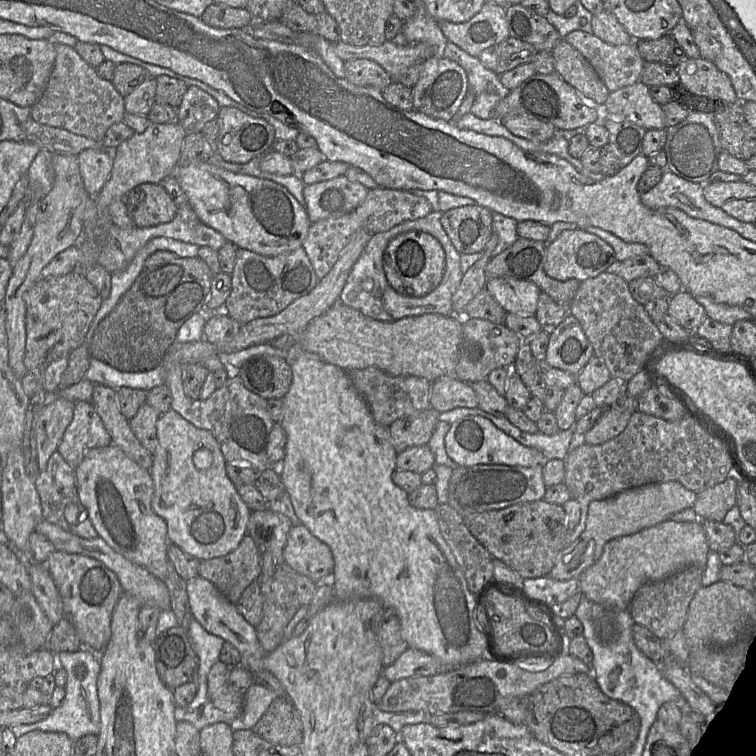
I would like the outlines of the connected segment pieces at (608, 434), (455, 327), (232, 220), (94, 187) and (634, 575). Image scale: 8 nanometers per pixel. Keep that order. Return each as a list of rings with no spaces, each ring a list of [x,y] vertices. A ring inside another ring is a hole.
[[[615,402],[585,433],[585,442],[590,445],[598,445],[615,438],[624,431],[632,414],[617,407]]]
[[[337,302],[296,335],[281,335],[270,344],[287,350],[297,343],[322,361],[347,372],[375,367],[392,376],[416,376],[433,382],[442,376],[454,375],[462,328],[463,317],[457,315],[425,314],[383,322]]]
[[[210,160],[188,165],[177,164],[171,175],[177,179],[187,196],[187,203],[199,219],[238,248],[273,257],[301,247],[308,234],[311,221],[305,207],[284,186],[272,180],[234,173],[213,164]]]
[[[88,148],[78,153],[77,158],[84,187],[90,196],[95,197],[110,176],[113,153],[105,148]]]
[[[668,519],[636,533],[608,541],[600,558],[578,577],[579,591],[592,602],[618,610],[629,609],[630,601],[642,585],[664,580],[690,565],[705,568],[709,550],[702,520],[677,522]]]

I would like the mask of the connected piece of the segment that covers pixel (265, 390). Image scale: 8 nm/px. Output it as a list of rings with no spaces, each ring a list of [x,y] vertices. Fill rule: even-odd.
[[[255,355],[235,371],[244,386],[265,399],[282,399],[292,382],[292,370],[284,358]]]

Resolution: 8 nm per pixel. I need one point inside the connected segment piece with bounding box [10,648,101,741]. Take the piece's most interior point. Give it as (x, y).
(79, 714)

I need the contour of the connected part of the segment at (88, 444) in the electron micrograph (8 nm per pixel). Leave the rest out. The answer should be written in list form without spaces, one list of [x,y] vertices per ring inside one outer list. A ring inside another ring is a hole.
[[[75,402],[74,415],[57,451],[74,469],[87,450],[112,444],[111,436],[92,402]]]

